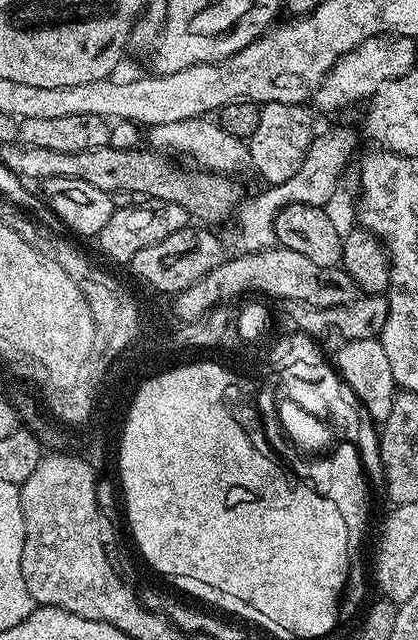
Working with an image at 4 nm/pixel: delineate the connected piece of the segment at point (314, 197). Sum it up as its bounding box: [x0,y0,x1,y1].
[234,127,358,253]

